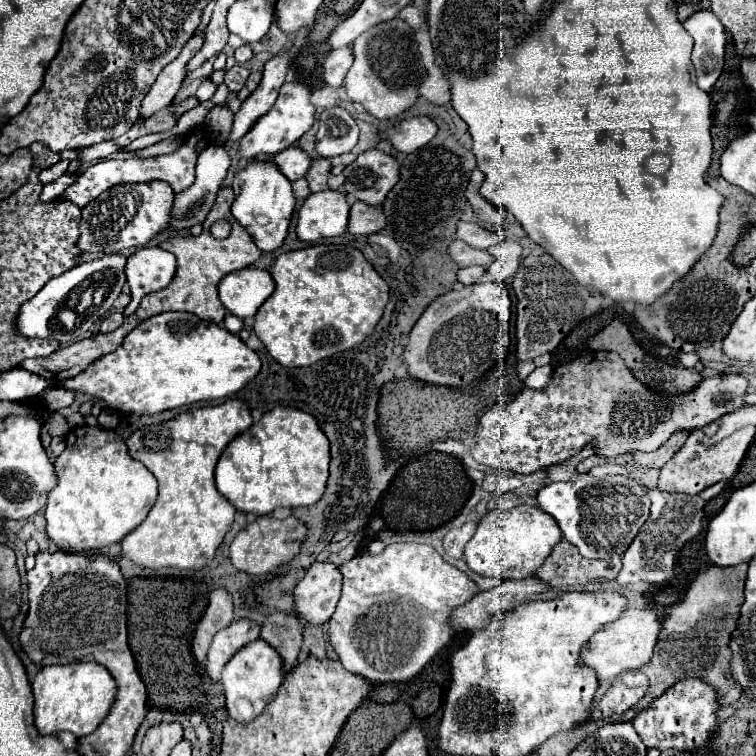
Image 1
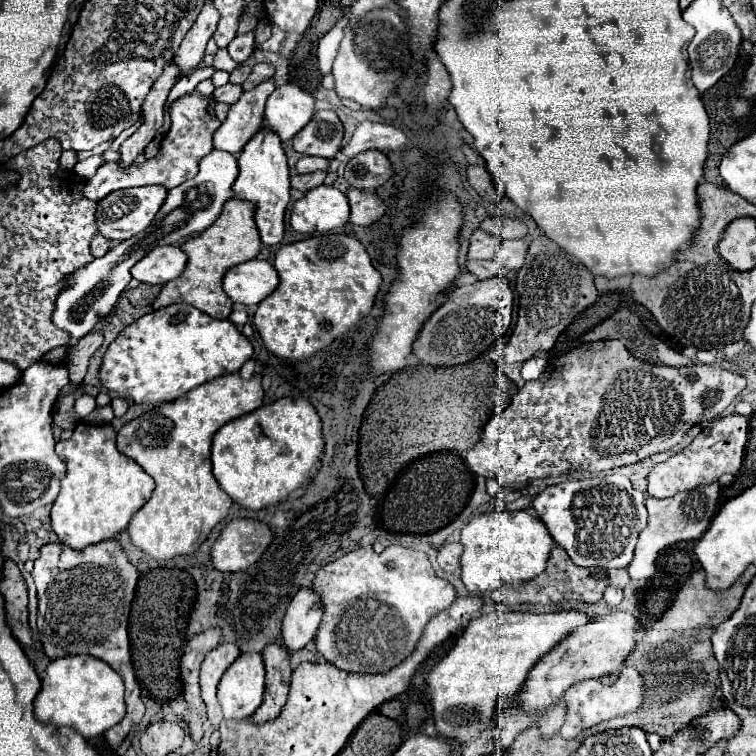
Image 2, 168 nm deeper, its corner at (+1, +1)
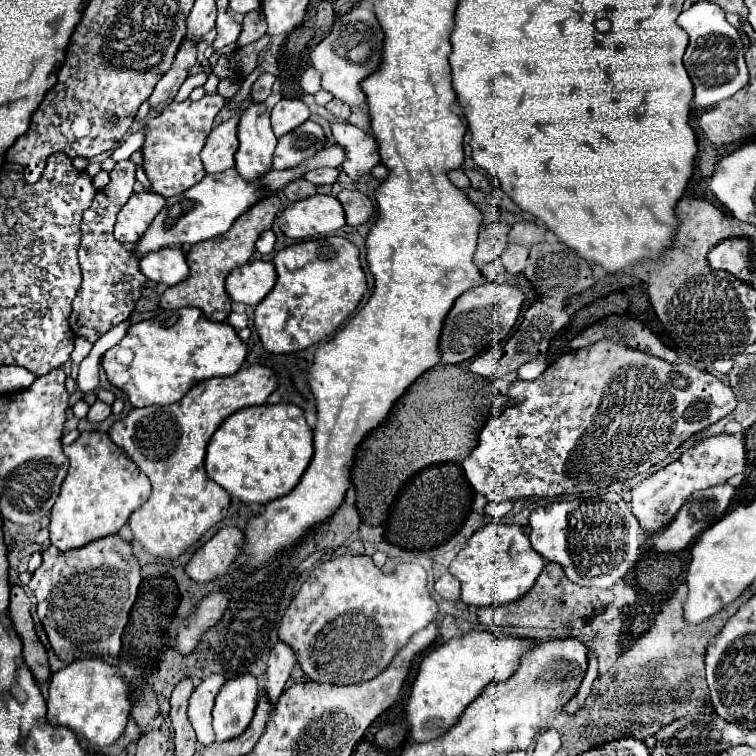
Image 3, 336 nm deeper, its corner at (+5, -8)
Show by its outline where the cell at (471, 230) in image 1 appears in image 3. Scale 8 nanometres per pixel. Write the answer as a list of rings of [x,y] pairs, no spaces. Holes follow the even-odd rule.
[[[515,223],[511,225],[507,239],[509,243],[531,247],[541,241],[541,235],[543,235],[543,229],[537,223]]]

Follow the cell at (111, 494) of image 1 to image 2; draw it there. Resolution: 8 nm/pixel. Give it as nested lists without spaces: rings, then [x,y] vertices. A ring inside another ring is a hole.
[[[77,424],[73,436],[57,442],[57,454],[65,458],[67,474],[61,480],[61,492],[53,502],[51,526],[59,540],[75,550],[89,544],[115,538],[127,528],[131,516],[151,498],[153,478],[129,456],[117,450],[111,424]]]

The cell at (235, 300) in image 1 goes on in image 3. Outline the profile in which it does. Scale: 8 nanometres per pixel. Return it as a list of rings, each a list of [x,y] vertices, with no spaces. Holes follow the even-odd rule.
[[[253,261],[231,271],[227,277],[225,289],[231,301],[239,301],[249,307],[255,307],[273,289],[275,281],[277,281],[277,273],[273,263]]]

